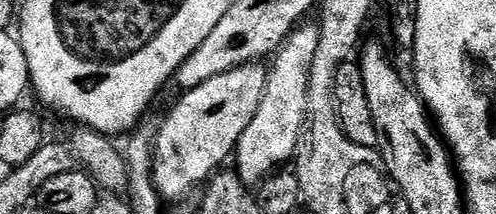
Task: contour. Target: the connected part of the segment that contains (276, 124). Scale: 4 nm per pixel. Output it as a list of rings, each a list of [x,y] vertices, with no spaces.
[[[309,22],[294,27],[272,56],[273,67],[268,68],[269,80],[263,101],[259,101],[259,109],[255,117],[251,117],[251,125],[243,129],[243,137],[239,137],[237,142],[235,170],[246,185],[260,185],[268,175],[296,156],[307,109],[311,61],[315,61],[315,49],[319,45],[319,26],[316,22]]]

